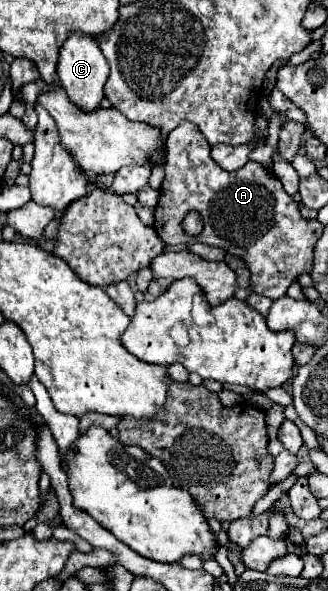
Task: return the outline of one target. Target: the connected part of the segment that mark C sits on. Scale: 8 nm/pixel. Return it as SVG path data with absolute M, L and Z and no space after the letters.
M72 33L60 47L58 79L64 85L64 91L68 93L70 101L82 111L96 111L100 107L104 99L104 83L108 79L108 69L110 67L106 63L106 57L102 55L94 37L88 37L84 33Z

